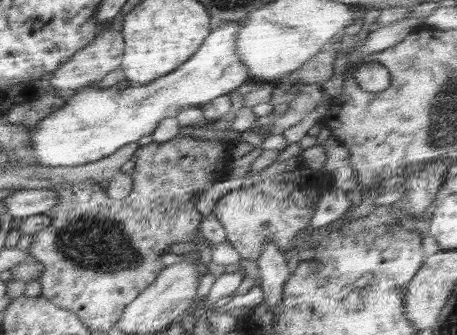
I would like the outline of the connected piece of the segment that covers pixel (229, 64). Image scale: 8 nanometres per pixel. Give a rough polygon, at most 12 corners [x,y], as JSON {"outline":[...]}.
{"outline":[[238,21],[150,84],[79,89],[30,131],[32,160],[112,159],[184,107],[248,83]]}

